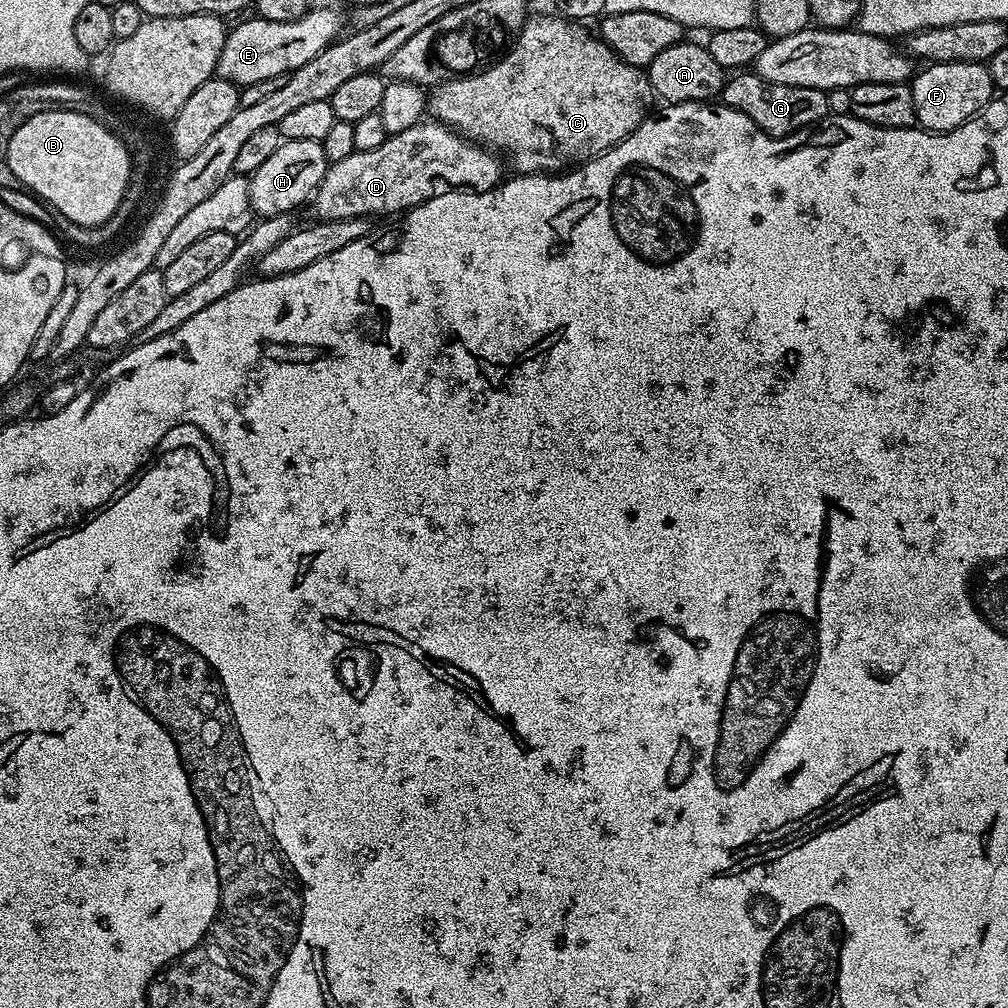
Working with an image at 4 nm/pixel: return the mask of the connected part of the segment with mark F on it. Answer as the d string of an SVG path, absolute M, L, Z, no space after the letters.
M942 62L928 64L913 75L910 83L914 94L914 114L925 132L949 132L976 116L994 98L987 63Z

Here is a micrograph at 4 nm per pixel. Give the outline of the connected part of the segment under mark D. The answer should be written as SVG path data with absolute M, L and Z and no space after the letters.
M421 122L410 126L410 130L393 132L378 150L355 151L350 158L328 165L322 182L316 187L314 205L316 216L322 220L349 220L350 218L373 218L372 216L392 216L403 214L409 208L416 208L438 194L451 192L491 192L501 183L501 157L489 149L474 144L454 129L439 122Z

